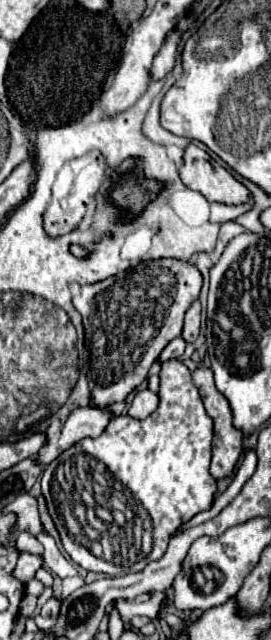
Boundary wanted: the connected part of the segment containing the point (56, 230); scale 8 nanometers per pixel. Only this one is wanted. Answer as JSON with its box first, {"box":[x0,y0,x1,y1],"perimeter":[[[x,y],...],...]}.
{"box":[43,151,111,237],"perimeter":[[[91,151],[91,153],[87,153],[79,159],[73,159],[69,163],[65,163],[63,169],[59,171],[59,175],[57,175],[55,189],[53,189],[53,199],[51,199],[51,205],[45,211],[45,217],[43,217],[45,231],[51,237],[65,235],[65,233],[73,231],[81,223],[81,219],[85,217],[87,207],[95,205],[101,199],[103,183],[109,179],[109,175],[111,175],[111,171],[105,167],[103,155],[99,151]]]}

